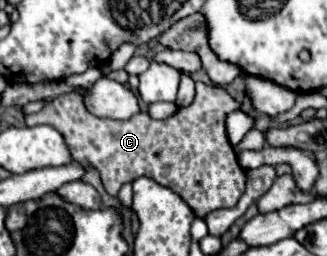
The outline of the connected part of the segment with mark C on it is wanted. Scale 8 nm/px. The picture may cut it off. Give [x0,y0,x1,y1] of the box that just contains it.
[26,82,246,220]

